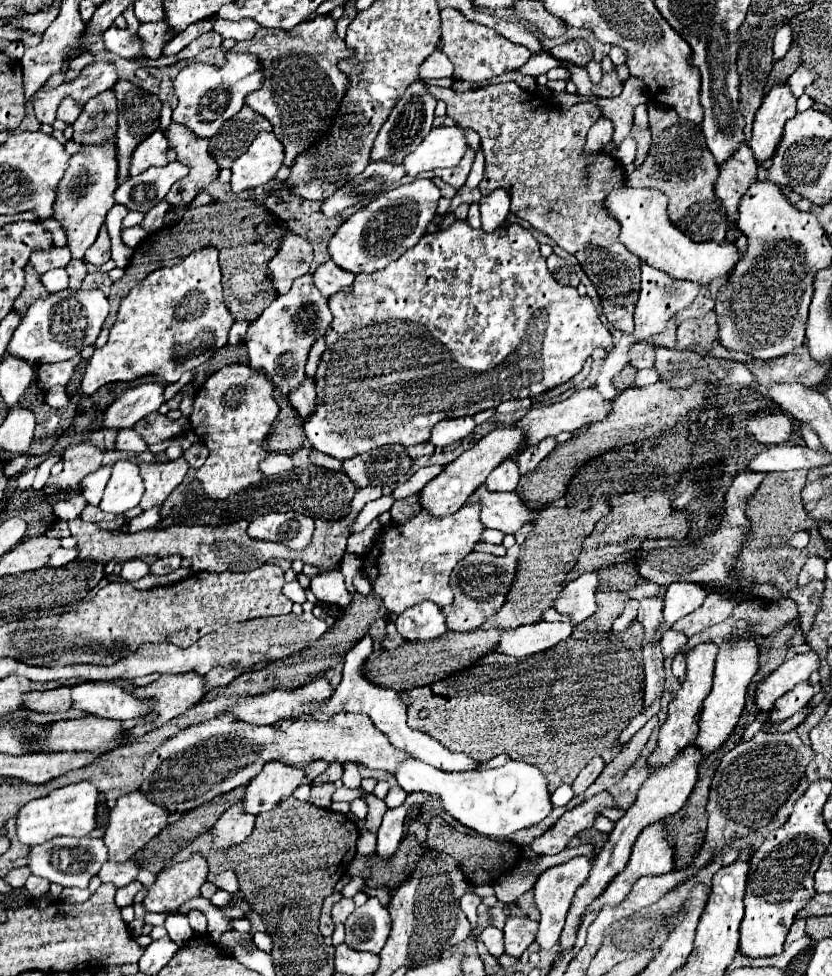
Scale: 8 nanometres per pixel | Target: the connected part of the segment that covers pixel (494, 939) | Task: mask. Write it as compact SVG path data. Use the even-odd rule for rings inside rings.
M487 927L481 931L479 939L485 943L487 951L493 955L493 957L499 957L503 953L503 931L497 929L497 927Z

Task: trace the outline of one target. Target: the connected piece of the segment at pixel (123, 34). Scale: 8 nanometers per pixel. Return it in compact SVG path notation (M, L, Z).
M111 25L111 29L103 31L103 43L105 43L107 51L111 51L119 57L125 57L125 59L143 57L139 37L131 35L127 29L119 29L117 25Z

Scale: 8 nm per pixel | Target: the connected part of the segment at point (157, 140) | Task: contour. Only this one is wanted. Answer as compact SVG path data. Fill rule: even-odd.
M155 131L151 133L149 137L145 137L137 147L135 147L135 153L131 155L131 167L129 167L129 173L131 175L137 175L141 171L145 171L147 167L151 165L167 165L167 139L161 131Z

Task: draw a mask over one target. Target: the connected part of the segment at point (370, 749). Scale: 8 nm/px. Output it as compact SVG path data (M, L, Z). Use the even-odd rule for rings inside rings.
M337 713L325 723L315 719L295 719L285 731L275 729L275 725L251 725L221 715L181 729L177 735L163 741L163 745L159 745L159 749L155 749L155 753L143 763L143 785L139 791L143 791L155 805L169 809L169 813L185 813L209 803L217 795L245 785L269 761L283 761L297 769L303 769L317 759L327 763L355 761L369 769L393 773L397 763L405 757L409 755L395 749L389 739L375 729L367 715Z

